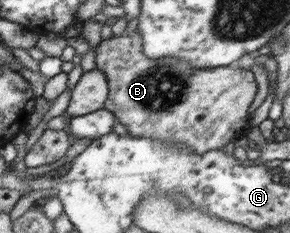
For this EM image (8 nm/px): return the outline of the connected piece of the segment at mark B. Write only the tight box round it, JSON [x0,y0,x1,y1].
[95,31,256,154]

